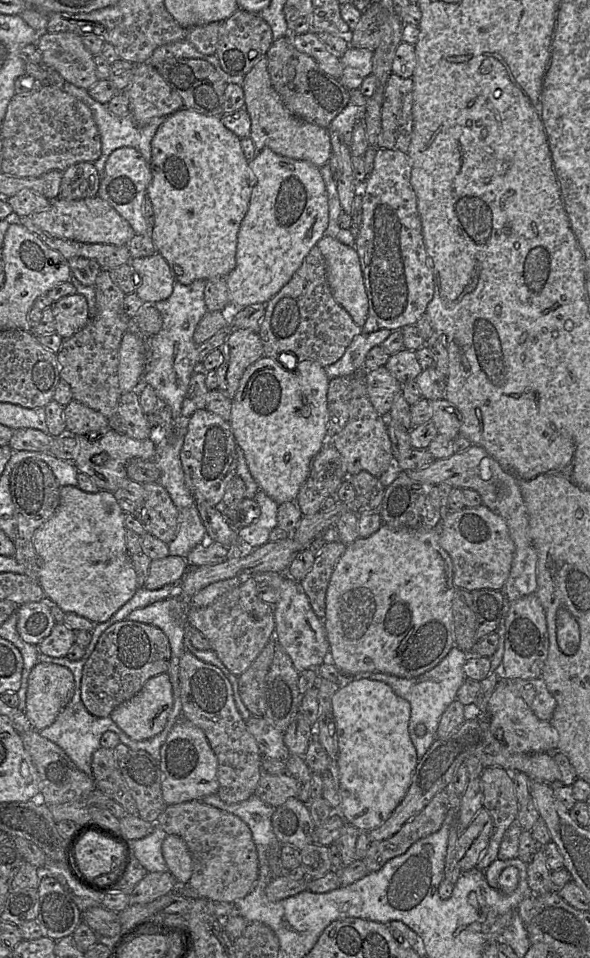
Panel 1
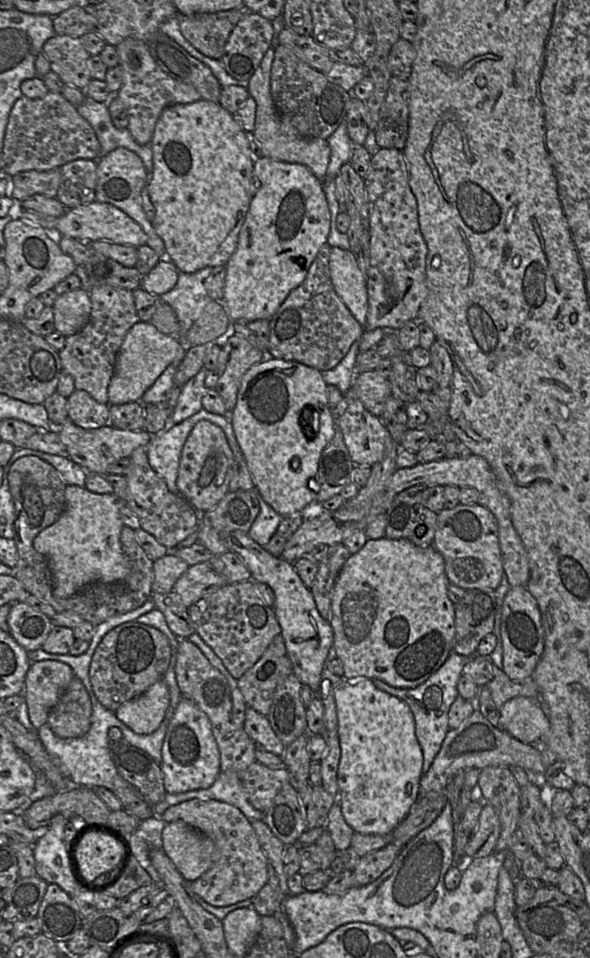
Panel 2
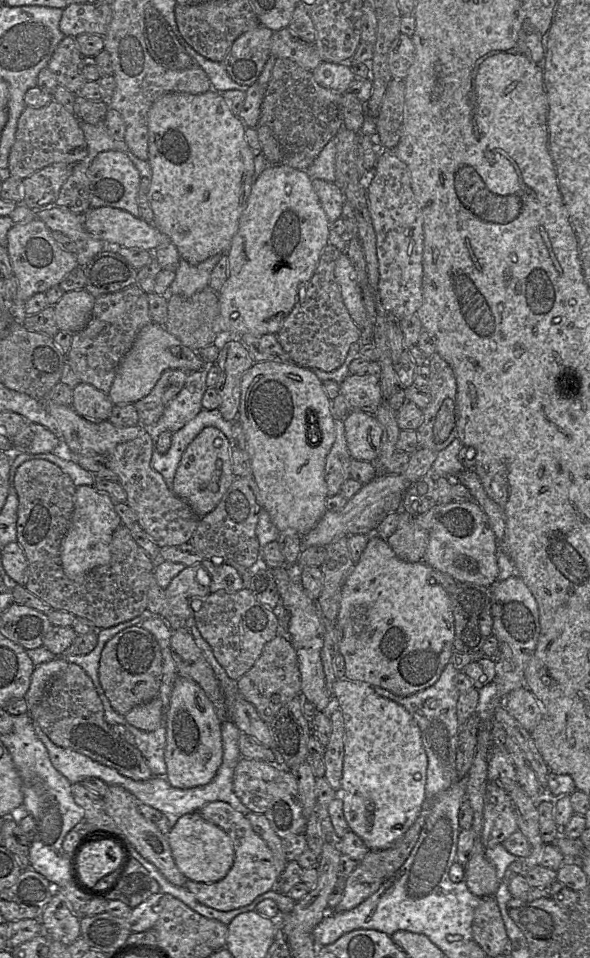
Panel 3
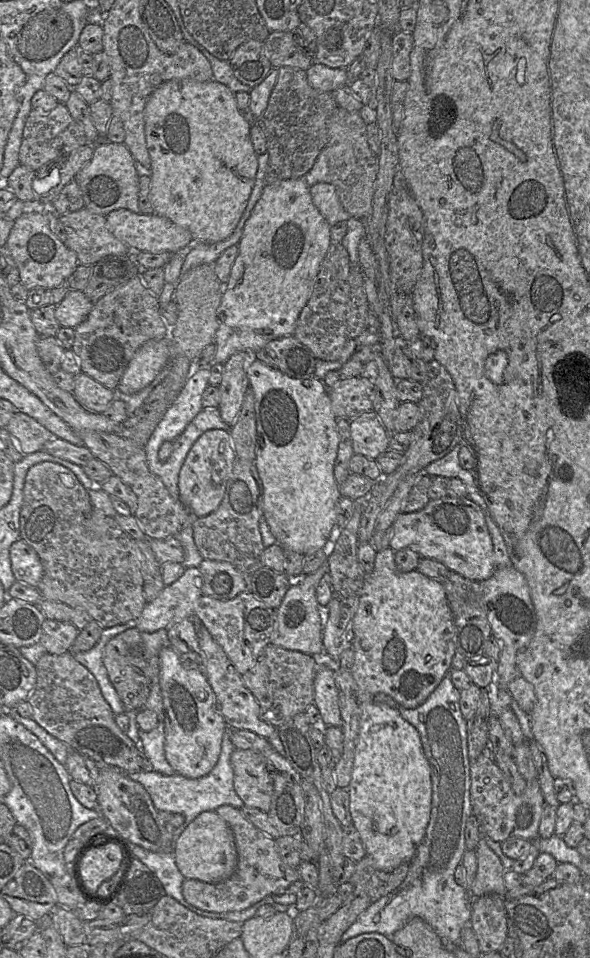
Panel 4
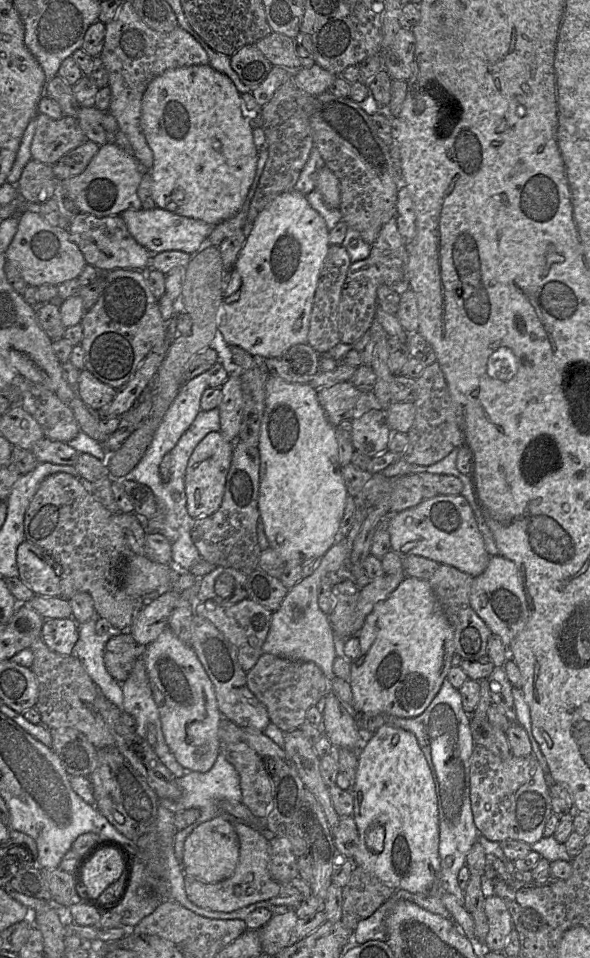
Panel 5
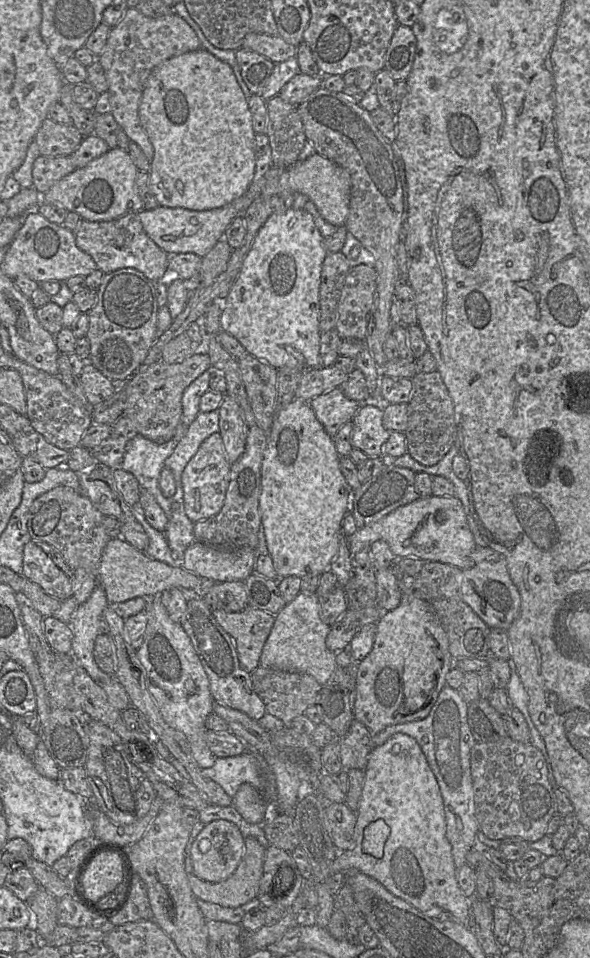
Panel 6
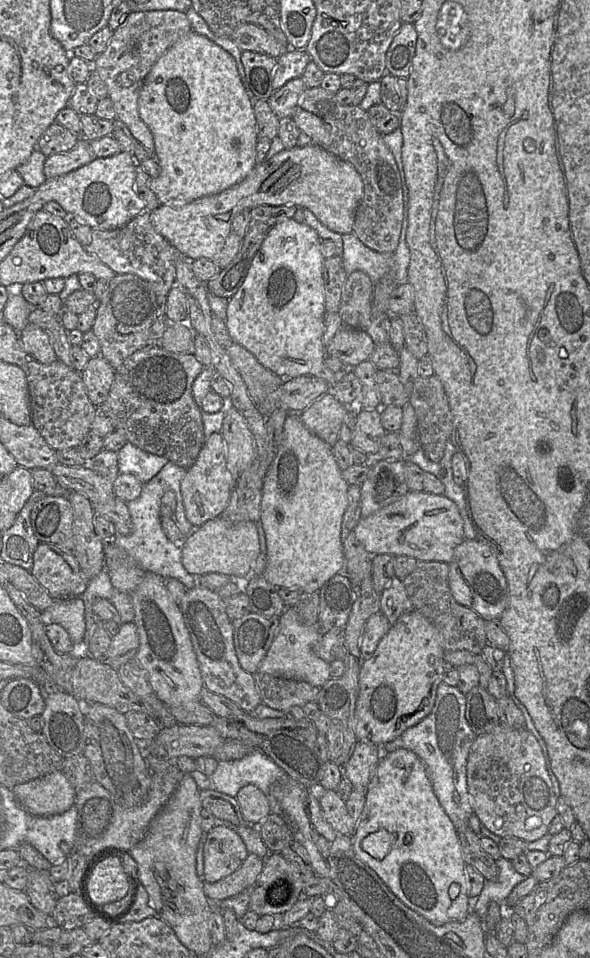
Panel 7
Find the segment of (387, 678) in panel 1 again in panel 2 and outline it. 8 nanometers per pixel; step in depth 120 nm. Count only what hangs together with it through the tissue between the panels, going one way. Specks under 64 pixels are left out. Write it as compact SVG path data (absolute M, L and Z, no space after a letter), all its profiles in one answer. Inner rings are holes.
M451 652L442 666L435 671L424 683L415 688L397 688L390 686L380 679L372 679L375 686L406 702L411 708L415 719L415 733L423 751L422 773L425 774L438 754L447 732L450 730L448 724L448 712L458 697L457 683L463 674L463 667L468 657Z

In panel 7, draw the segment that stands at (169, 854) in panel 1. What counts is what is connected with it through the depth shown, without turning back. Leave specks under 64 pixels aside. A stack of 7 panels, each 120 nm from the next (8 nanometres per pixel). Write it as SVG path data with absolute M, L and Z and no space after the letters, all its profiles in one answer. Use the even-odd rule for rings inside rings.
M215 826L204 843L204 880L215 883L237 870L249 852L242 838L232 829Z

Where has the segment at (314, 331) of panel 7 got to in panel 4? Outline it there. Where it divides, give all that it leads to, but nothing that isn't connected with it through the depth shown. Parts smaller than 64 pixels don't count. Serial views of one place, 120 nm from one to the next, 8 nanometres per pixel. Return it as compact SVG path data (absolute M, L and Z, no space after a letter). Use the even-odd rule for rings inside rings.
M303 178L281 180L270 185L265 185L259 200L252 210L249 219L245 223L241 239L238 243L239 253L232 265L228 282L223 284L224 291L220 306L218 307L219 325L214 342L216 346L215 356L207 366L199 367L212 367L216 364L224 364L230 356L237 352L249 352L253 354L272 340L286 336L293 336L299 315L311 297L320 265L324 260L331 243L331 226L314 205L310 193L310 186Z

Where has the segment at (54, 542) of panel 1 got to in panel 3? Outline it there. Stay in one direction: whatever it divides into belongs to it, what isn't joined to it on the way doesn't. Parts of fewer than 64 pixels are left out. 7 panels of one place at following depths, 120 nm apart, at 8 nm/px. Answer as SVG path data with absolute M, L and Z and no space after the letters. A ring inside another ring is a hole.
M82 485L76 488L73 515L61 543L62 567L68 578L77 578L109 562L112 535L121 524L114 505L114 501L106 492L101 492L94 486Z

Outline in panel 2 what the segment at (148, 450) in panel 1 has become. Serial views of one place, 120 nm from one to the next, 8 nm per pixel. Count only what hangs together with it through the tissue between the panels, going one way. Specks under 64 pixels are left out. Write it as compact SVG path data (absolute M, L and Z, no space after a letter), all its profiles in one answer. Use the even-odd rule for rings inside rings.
M66 420L61 426L55 427L66 447L66 455L88 473L105 476L108 468L115 461L128 458L138 447L147 447L151 441L151 434L145 429L139 431L121 430L107 424L97 429L84 429Z

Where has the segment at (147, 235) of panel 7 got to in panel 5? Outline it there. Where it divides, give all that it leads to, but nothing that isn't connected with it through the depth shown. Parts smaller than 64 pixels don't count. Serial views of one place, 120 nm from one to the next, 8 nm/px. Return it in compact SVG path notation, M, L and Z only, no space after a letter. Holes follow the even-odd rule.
M79 212L67 227L70 240L82 252L87 264L94 266L101 273L114 269L133 269L146 272L150 268L152 253L141 246L130 234L121 215L97 217Z

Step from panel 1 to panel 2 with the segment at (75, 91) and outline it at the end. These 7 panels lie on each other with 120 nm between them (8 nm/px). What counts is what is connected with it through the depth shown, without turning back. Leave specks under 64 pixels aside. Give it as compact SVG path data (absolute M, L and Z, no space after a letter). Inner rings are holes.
M85 97L82 104L76 107L79 114L88 121L100 143L100 152L93 159L96 164L117 147L124 147L135 152L142 160L149 176L153 171L153 153L151 142L139 145L128 128L118 129L111 120L107 103L99 103L93 98Z

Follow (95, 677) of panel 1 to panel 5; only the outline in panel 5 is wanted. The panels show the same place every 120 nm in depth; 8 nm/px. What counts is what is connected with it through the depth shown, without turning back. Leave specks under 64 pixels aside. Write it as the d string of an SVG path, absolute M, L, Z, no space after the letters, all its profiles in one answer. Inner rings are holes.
M129 630L107 641L104 651L104 664L109 674L119 683L125 682L139 656L140 646L135 642Z

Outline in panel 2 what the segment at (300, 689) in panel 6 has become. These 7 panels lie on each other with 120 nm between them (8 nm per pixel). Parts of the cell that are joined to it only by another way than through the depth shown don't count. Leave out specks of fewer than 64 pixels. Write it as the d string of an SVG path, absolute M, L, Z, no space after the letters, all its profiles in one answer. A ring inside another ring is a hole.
M280 633L259 660L237 680L237 684L247 706L267 716L276 688L292 673L292 663Z

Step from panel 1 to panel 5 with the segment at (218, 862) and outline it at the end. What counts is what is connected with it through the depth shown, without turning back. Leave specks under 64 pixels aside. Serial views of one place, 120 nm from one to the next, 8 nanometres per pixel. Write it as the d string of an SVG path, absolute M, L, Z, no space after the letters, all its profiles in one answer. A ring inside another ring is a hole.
M244 821L235 822L234 827L239 838L239 860L233 874L217 883L204 883L184 873L184 887L191 902L212 911L231 912L259 901L268 901L278 895L292 896L303 901L312 894L310 885L300 877L285 884L271 878L268 834Z

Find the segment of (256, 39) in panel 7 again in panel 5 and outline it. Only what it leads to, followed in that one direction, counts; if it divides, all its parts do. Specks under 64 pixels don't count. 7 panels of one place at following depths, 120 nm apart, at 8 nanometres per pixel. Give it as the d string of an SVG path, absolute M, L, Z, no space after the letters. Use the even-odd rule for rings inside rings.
M272 31L255 45L273 66L284 67L290 71L297 71L302 67L295 41L291 37Z

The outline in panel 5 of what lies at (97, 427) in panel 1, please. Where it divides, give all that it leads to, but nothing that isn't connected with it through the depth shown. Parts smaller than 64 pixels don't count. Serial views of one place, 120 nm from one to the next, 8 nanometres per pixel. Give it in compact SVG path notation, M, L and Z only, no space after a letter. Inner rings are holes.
M86 369L80 371L75 389L76 395L78 395L86 405L97 411L112 402L117 390L101 382Z

